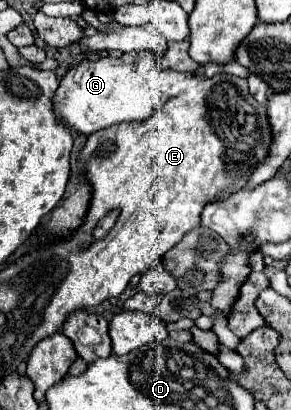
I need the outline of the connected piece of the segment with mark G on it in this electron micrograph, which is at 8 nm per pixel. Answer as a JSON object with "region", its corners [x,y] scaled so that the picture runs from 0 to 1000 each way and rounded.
{"region":[[[440,127],[412,141],[368,137],[330,151],[282,146],[206,195],[186,234],[192,283],[296,332],[371,312],[378,302],[509,288],[522,278],[522,249],[509,234],[502,185],[536,156],[543,141],[522,127]]]}

